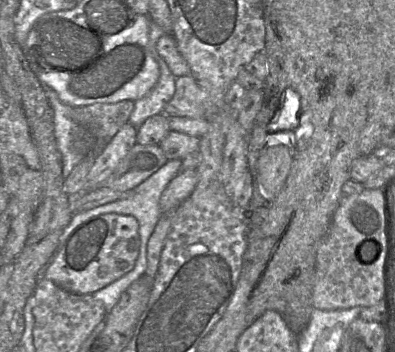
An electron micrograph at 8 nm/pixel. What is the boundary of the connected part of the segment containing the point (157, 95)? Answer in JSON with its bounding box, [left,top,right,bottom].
[129,43,176,129]

